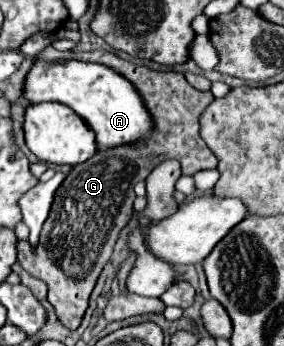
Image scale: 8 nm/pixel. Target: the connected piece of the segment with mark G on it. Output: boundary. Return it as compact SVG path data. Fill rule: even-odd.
M49 46L43 54L43 60L85 60L97 62L113 68L117 74L125 76L139 96L143 98L145 108L153 114L153 132L145 142L115 146L107 150L97 150L83 164L71 166L63 184L57 188L51 212L43 224L39 244L31 246L29 242L17 244L17 260L19 264L35 278L43 280L49 286L49 302L55 308L61 308L61 322L69 330L77 330L81 318L87 310L89 294L113 254L115 240L119 232L125 228L135 192L133 186L139 180L145 180L147 174L159 166L165 158L177 156L197 156L197 170L217 168L215 154L207 148L207 144L199 136L199 114L213 100L211 92L199 92L191 88L183 74L177 72L153 72L145 66L137 66L133 62L121 60L111 52L93 50L93 52L59 52ZM187 138L195 140L195 146L187 144Z

